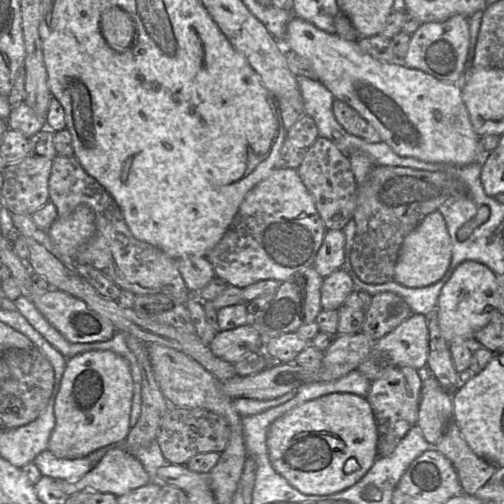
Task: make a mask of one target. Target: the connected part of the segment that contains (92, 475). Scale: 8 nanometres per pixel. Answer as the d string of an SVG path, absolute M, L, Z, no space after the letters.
M115 445L79 480L55 479L55 482L68 496L79 492L101 492L119 497L148 484L150 478L140 460L121 445Z

